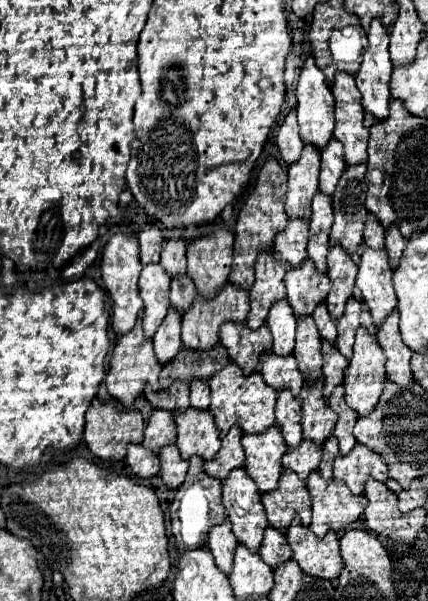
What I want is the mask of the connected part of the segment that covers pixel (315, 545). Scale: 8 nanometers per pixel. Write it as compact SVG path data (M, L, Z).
M299 517L291 523L291 527L287 529L287 543L293 549L293 559L299 563L299 567L303 569L303 573L311 575L311 577L321 577L321 579L337 579L343 571L343 559L339 553L339 535L337 533L327 533L327 537L317 539L315 533L311 533L311 529L303 527Z

